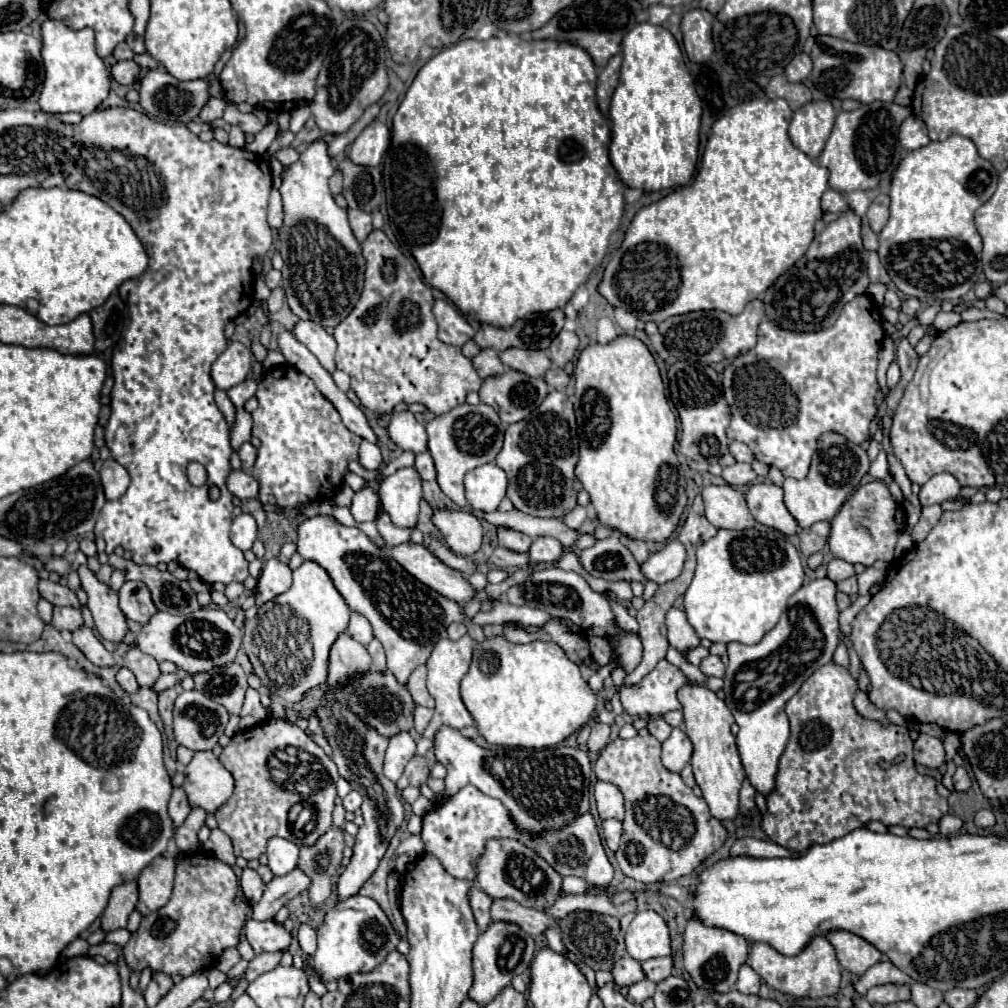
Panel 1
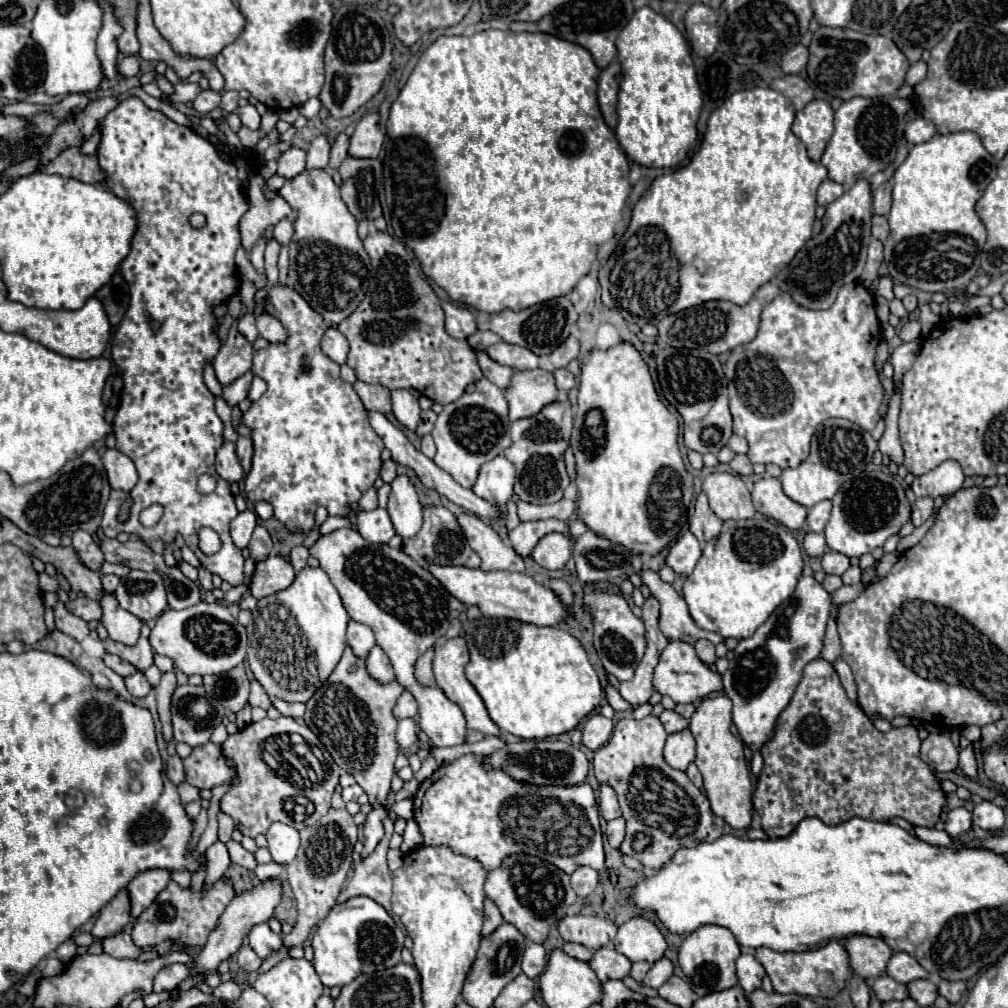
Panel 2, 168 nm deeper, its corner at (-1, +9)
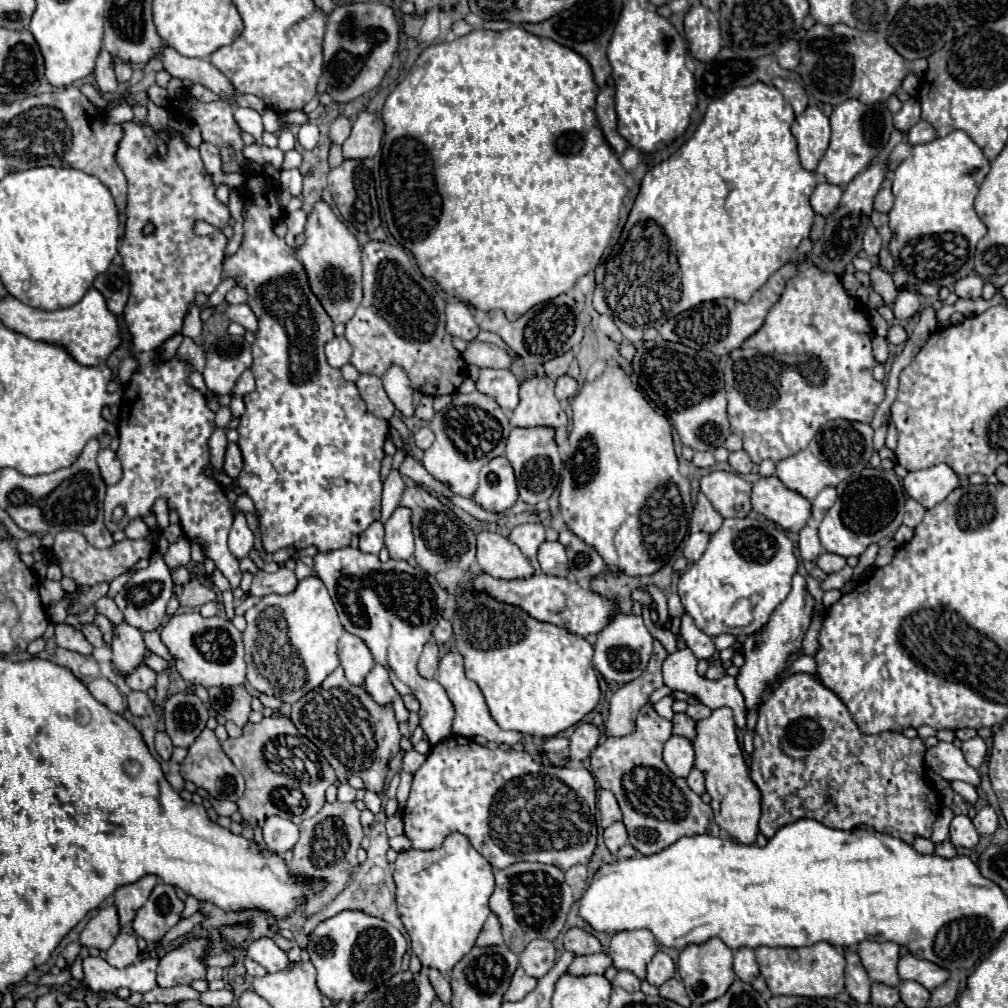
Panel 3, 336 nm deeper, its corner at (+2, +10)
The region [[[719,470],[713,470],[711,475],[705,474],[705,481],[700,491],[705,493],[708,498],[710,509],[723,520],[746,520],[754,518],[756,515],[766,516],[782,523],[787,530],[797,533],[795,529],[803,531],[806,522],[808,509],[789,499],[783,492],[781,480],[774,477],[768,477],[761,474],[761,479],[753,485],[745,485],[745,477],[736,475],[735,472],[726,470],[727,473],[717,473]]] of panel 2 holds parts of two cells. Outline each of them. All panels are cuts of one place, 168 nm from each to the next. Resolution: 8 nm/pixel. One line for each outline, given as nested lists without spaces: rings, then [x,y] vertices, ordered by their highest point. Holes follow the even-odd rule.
[[[713,470],[711,475],[705,474],[705,481],[700,491],[705,493],[708,498],[710,509],[723,520],[746,520],[754,518],[757,515],[756,509],[753,506],[751,487],[745,485],[745,477],[736,475],[735,472],[726,470],[727,473],[717,473],[719,470]]]
[[[761,474],[761,479],[751,485],[753,506],[757,515],[766,516],[782,523],[787,530],[803,531],[808,509],[789,499],[783,492],[781,480]]]

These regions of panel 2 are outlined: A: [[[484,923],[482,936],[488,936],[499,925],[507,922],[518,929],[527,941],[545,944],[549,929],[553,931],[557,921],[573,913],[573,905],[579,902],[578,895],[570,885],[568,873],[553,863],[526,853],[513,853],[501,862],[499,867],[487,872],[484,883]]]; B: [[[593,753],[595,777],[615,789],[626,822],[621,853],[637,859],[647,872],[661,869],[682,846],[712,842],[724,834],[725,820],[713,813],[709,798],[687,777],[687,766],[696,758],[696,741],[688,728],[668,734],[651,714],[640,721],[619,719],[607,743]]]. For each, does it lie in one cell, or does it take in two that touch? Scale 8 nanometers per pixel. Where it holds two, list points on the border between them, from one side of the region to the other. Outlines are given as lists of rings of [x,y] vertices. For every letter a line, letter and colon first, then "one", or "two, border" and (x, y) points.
A: two, border (486, 898), (490, 899), (498, 908), (504, 921)
B: two, border (668, 734), (663, 745), (663, 758), (671, 766), (685, 772)

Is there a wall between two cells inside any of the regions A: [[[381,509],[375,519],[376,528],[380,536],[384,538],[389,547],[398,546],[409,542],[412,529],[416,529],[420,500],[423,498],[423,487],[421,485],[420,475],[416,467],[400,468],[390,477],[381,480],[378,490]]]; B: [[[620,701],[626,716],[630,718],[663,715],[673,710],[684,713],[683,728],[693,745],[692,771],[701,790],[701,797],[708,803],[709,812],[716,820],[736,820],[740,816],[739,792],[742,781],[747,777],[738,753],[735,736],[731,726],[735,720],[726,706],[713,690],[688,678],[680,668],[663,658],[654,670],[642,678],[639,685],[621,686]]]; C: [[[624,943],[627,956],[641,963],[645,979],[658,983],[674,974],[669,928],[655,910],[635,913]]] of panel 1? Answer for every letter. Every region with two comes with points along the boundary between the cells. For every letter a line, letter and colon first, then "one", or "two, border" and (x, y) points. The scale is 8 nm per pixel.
A: two, border (380, 510), (387, 515), (393, 524), (400, 528), (407, 528), (410, 531)
B: two, border (697, 684), (686, 685), (676, 694), (682, 709)
C: two, border (671, 956), (651, 957), (641, 963)

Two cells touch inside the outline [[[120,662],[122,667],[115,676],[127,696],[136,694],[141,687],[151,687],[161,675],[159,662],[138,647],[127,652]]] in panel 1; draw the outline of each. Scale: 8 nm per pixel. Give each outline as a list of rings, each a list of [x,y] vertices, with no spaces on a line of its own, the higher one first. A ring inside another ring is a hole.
[[[138,647],[127,652],[120,662],[124,669],[134,673],[134,677],[141,687],[151,687],[161,675],[159,662]]]
[[[120,667],[120,670],[118,670],[118,673],[115,676],[118,681],[117,683],[127,693],[127,696],[136,694],[140,691],[141,686],[139,686],[139,682],[136,681],[136,677],[134,677],[132,671]]]

